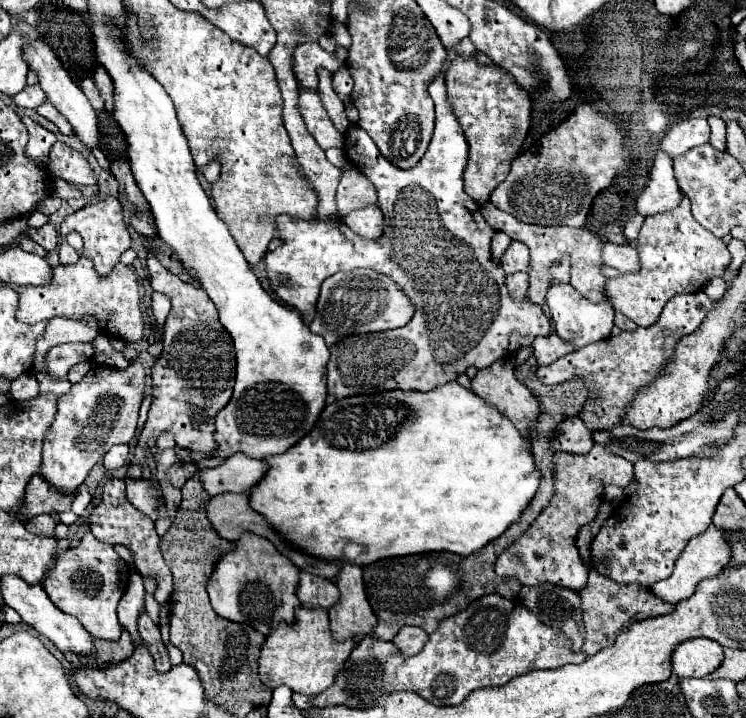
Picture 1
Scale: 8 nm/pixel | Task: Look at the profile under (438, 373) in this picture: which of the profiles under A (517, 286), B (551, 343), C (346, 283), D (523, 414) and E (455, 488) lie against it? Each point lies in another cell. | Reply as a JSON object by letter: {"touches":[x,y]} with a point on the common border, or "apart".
{"A":{"touches":[510,292]},"B":{"touches":[538,336]},"C":{"touches":[366,332]},"D":{"touches":[493,361]},"E":{"touches":[406,389]}}

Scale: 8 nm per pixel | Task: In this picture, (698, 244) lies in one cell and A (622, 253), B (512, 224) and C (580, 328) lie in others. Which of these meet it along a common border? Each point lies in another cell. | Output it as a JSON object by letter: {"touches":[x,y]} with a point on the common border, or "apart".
{"A":{"touches":[637,263]},"B":{"touches":[604,288]},"C":{"touches":[611,303]}}

